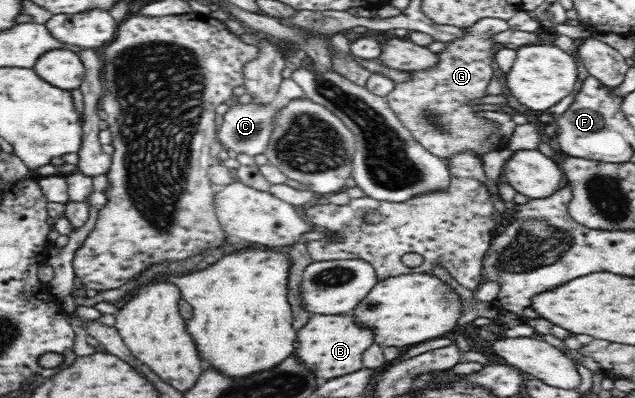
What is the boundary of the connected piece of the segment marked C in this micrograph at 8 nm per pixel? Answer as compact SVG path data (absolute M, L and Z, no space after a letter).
M236 99L230 102L230 109L224 114L223 123L219 125L219 141L228 151L245 153L249 156L263 154L273 131L273 121L281 107L280 101L257 106L241 105Z

